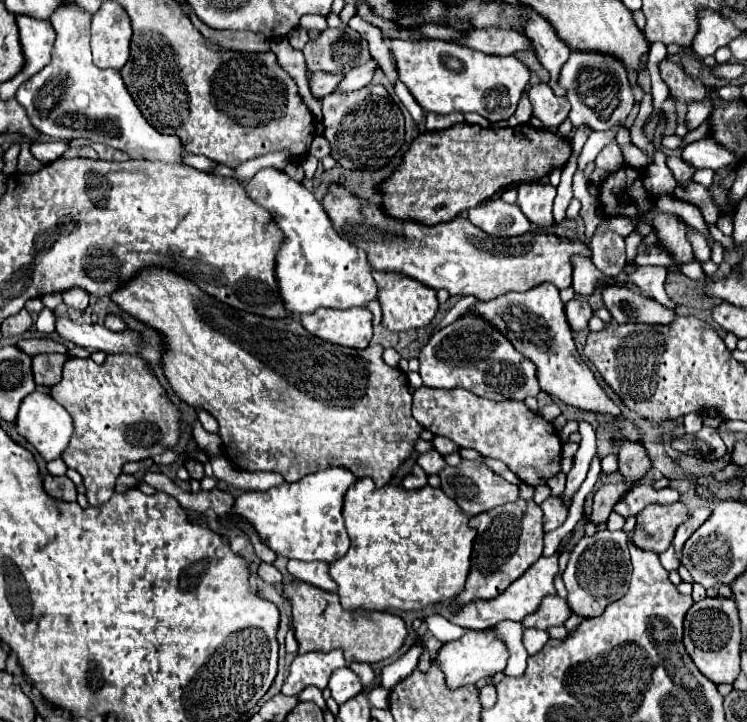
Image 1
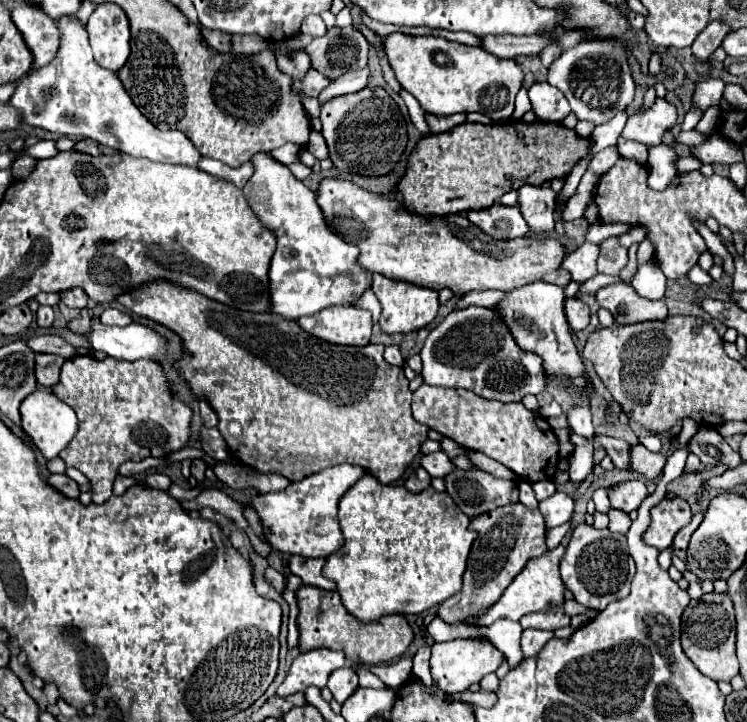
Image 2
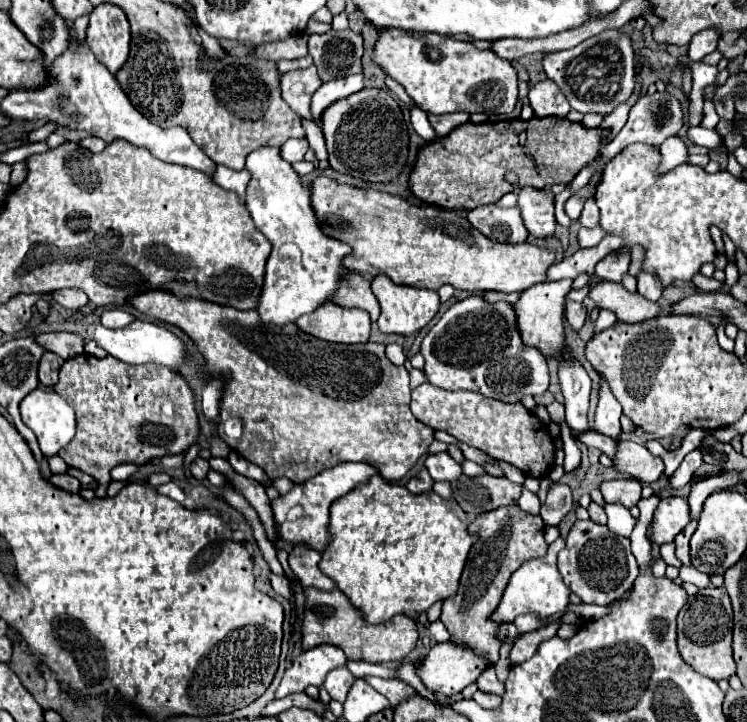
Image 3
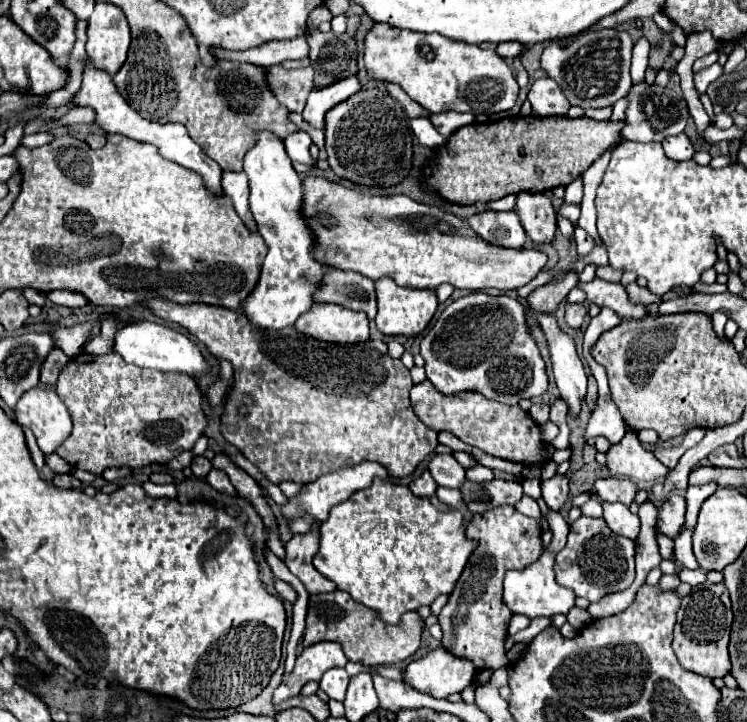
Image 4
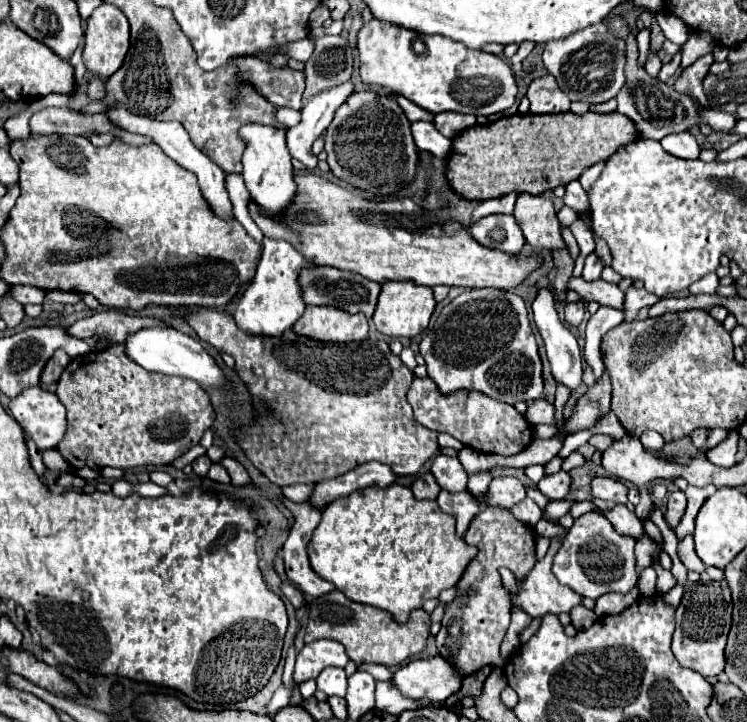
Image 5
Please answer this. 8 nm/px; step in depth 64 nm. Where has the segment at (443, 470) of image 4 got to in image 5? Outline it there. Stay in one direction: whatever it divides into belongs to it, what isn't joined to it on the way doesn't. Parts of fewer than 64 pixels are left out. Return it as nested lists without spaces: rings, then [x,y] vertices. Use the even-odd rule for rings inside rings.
[[[438,454],[432,462],[432,474],[434,474],[438,486],[448,492],[464,492],[466,490],[468,474],[456,456]]]

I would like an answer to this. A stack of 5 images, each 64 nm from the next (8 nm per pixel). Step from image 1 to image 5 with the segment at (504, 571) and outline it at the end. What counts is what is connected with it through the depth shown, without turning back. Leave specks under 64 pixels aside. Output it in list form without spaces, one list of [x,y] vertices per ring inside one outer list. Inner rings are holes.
[[[484,508],[474,516],[464,540],[478,548],[474,560],[466,566],[462,578],[456,584],[456,598],[446,604],[442,628],[436,636],[436,646],[442,658],[448,658],[462,674],[476,672],[486,665],[503,667],[500,644],[510,624],[512,602],[504,592],[498,568],[506,566],[516,576],[526,576],[536,564],[536,542],[534,532],[528,524],[514,518],[508,508]]]

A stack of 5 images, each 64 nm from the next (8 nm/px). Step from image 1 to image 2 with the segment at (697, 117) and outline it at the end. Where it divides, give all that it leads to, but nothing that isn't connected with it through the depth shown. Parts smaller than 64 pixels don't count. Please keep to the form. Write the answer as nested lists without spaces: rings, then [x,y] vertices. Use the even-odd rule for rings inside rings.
[[[720,78],[698,82],[696,92],[692,94],[692,106],[700,108],[700,112],[704,114],[710,106],[718,106],[720,104],[722,90],[724,90],[724,82]]]

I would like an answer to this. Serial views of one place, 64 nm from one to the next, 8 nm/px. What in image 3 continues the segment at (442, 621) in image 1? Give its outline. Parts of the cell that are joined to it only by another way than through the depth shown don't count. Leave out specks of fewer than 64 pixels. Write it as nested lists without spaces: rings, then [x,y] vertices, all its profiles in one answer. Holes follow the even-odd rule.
[[[440,620],[432,622],[429,627],[430,636],[438,643],[450,640],[450,634]]]

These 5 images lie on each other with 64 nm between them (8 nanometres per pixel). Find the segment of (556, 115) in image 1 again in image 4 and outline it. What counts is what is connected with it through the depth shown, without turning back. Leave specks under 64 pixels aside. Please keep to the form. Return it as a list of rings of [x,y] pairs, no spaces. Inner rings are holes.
[[[540,78],[530,86],[528,100],[536,116],[566,116],[570,104],[552,78]]]

